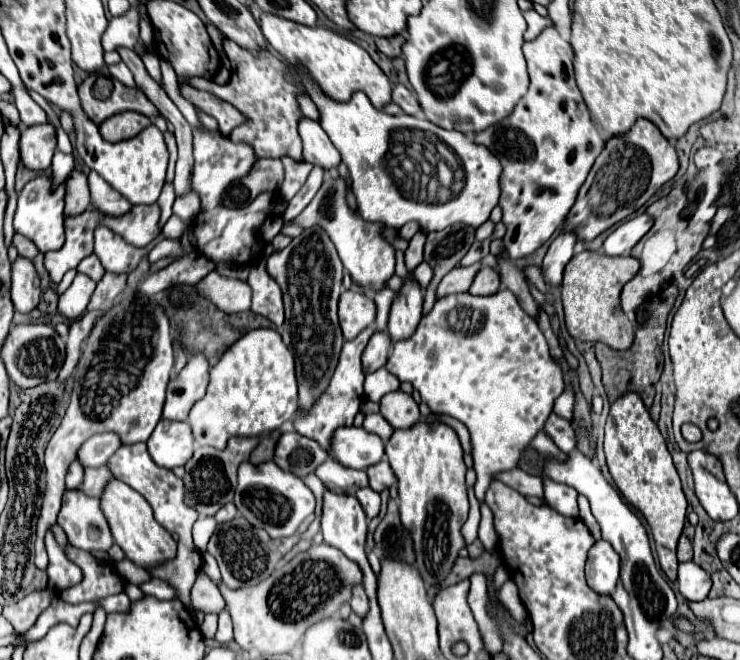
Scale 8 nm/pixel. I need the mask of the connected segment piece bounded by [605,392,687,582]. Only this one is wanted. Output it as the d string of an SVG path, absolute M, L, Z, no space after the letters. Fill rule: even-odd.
M623 394L611 404L609 418L605 424L605 456L609 472L621 490L623 498L641 510L645 520L651 526L655 550L659 564L671 582L677 580L677 540L683 532L687 500L681 488L679 472L673 464L673 458L667 450L667 444L659 432L659 426L653 422L639 394Z

